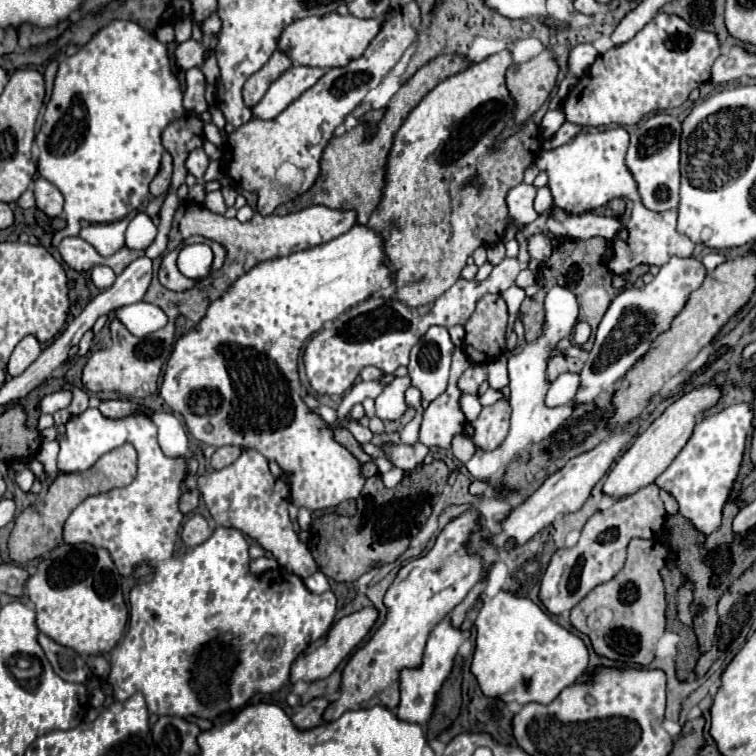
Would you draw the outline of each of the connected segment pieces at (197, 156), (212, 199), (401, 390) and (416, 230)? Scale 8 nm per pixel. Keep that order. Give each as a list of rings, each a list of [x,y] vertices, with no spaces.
[[[197,148],[197,150],[193,150],[193,152],[189,154],[189,158],[187,158],[187,170],[189,170],[197,180],[203,178],[207,166],[209,166],[209,158],[207,158],[207,154],[203,152],[203,148]]]
[[[221,190],[209,192],[203,204],[205,204],[211,212],[215,212],[215,214],[225,214],[225,210],[227,210],[227,206],[225,206],[225,202],[223,202],[223,196],[221,196]]]
[[[393,378],[393,382],[389,382],[381,396],[375,398],[375,408],[377,408],[377,416],[381,420],[397,420],[407,412],[407,402],[405,402],[405,392],[411,386],[411,378]]]
[[[503,50],[451,78],[445,78],[411,110],[395,134],[387,162],[383,200],[371,214],[369,226],[381,230],[385,236],[387,260],[391,260],[391,266],[395,268],[395,298],[409,306],[435,302],[447,288],[451,288],[451,284],[455,284],[475,248],[503,240],[507,224],[507,190],[523,182],[523,172],[541,152],[543,134],[533,120],[523,122],[523,128],[529,126],[529,130],[523,130],[523,138],[509,136],[507,140],[497,140],[497,136],[513,124],[515,100],[505,86],[505,72],[511,64],[511,52]]]

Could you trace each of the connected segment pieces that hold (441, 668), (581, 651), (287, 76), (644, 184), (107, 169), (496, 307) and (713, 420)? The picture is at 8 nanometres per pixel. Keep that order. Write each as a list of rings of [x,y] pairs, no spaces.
[[[443,618],[435,628],[433,632],[429,634],[429,640],[427,640],[427,646],[425,646],[425,656],[423,656],[423,664],[419,668],[413,668],[413,670],[403,670],[401,672],[401,702],[399,702],[399,708],[397,708],[397,718],[401,720],[407,720],[407,722],[415,722],[419,726],[427,724],[429,716],[431,716],[431,710],[433,710],[433,704],[435,704],[435,696],[439,692],[439,688],[443,686],[445,678],[449,676],[451,668],[453,668],[453,660],[455,660],[455,654],[459,650],[459,646],[471,636],[469,630],[461,630],[461,628],[455,628],[451,624],[451,618]]]
[[[499,592],[493,598],[481,594],[481,600],[483,606],[475,620],[477,648],[471,672],[477,676],[485,696],[503,702],[549,704],[563,688],[581,678],[589,662],[589,652],[579,636],[555,624],[549,614],[529,598]]]
[[[293,64],[281,78],[277,78],[259,104],[251,108],[251,114],[261,120],[271,120],[281,114],[295,98],[311,88],[325,72],[321,68]]]
[[[657,114],[631,130],[625,164],[637,182],[637,192],[647,210],[663,212],[679,206],[679,136],[681,122],[671,114]]]
[[[109,22],[77,54],[59,62],[53,96],[37,132],[37,146],[41,150],[39,174],[57,186],[65,198],[63,212],[69,234],[79,234],[81,220],[117,222],[141,208],[149,196],[149,182],[157,174],[165,150],[161,132],[183,114],[186,114],[183,90],[171,70],[165,44],[135,22]]]
[[[487,294],[477,302],[475,312],[465,324],[465,354],[473,364],[487,364],[505,352],[507,334],[507,304],[499,294]]]
[[[751,402],[733,404],[697,420],[689,442],[683,446],[683,450],[677,454],[671,466],[655,480],[659,488],[667,490],[677,500],[679,514],[685,516],[703,534],[715,532],[721,524],[721,510],[737,478],[747,434],[751,430],[751,420]]]

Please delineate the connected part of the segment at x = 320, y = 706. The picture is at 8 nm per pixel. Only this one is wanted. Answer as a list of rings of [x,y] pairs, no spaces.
[[[315,698],[309,704],[305,704],[297,714],[291,716],[291,722],[295,724],[295,728],[299,730],[311,730],[323,724],[323,712],[329,706],[329,702],[325,698]]]

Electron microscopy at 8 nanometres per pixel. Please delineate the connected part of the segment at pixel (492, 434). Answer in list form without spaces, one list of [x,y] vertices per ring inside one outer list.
[[[497,400],[491,406],[485,406],[477,420],[471,422],[473,426],[473,444],[481,450],[495,450],[505,440],[509,430],[509,416],[511,406],[507,400]]]

